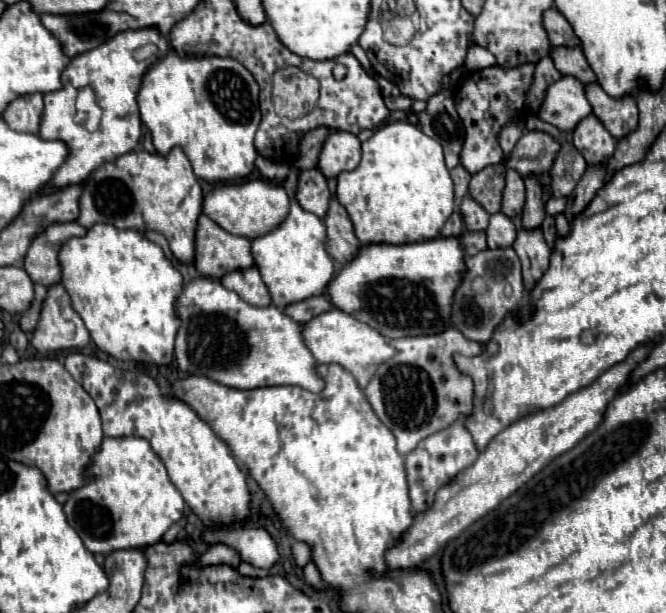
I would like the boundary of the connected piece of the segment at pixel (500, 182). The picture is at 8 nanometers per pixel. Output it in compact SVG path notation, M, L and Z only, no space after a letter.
M488 165L482 171L474 173L470 179L470 197L476 199L488 213L500 211L502 187L504 187L504 165Z

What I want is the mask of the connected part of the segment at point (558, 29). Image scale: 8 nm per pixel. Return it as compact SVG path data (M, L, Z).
M554 7L544 13L544 29L548 31L548 39L554 47L558 47L558 45L566 45L566 47L580 45L570 23Z

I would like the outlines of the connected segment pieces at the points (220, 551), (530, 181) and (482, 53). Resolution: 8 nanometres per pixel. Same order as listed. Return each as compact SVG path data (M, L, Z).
M214 545L214 547L210 547L206 553L202 553L202 555L196 559L196 565L208 567L208 565L222 565L222 563L226 563L226 565L236 567L238 561L240 561L240 559L238 559L236 551L232 551L232 549L226 547L226 545Z
M526 175L524 185L526 185L526 205L522 213L522 225L526 229L532 229L532 227L542 225L542 219L544 219L544 205L540 201L542 187L536 175Z
M473 44L469 47L465 65L470 71L478 71L487 67L494 66L496 59L492 53L478 45Z

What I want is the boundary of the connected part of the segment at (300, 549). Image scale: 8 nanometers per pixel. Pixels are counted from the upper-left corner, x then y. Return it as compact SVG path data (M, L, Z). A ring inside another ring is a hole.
M294 541L294 543L292 543L292 555L294 555L298 567L304 567L304 565L308 563L312 551L310 551L310 547L308 547L304 541Z

